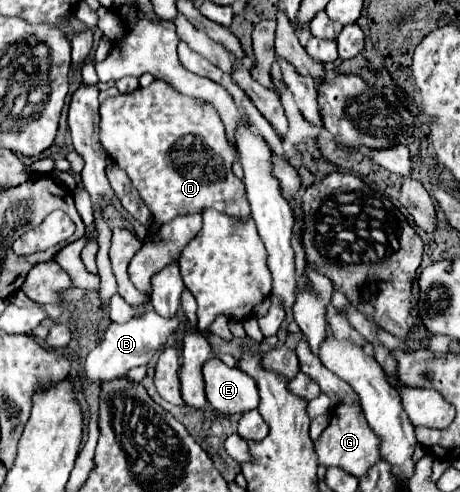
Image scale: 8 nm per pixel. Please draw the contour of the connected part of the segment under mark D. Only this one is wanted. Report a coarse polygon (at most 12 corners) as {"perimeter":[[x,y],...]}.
{"perimeter":[[100,102],[100,144],[160,224],[250,216],[208,102]]}

